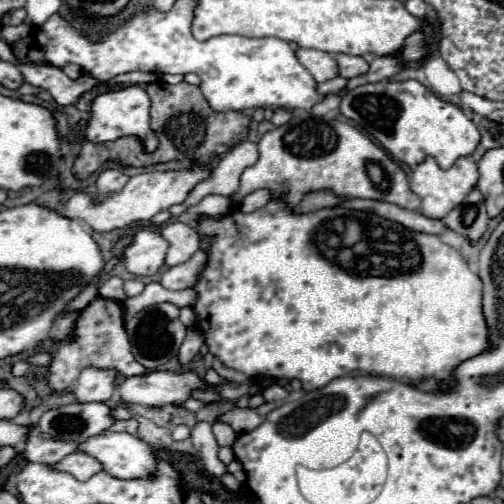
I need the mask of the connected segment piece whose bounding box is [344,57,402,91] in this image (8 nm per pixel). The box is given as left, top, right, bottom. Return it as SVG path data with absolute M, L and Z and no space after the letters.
M376 57L376 59L370 63L370 69L368 69L364 75L358 75L358 77L348 79L348 83L346 83L344 89L350 91L350 89L356 89L358 85L376 83L376 81L386 81L386 79L390 79L392 75L396 75L398 71L402 71L402 65L398 65L398 61L390 61L390 57Z

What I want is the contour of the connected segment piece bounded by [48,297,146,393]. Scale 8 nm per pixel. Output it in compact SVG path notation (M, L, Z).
M96 297L86 309L82 309L82 313L76 321L74 339L70 343L60 345L56 357L50 365L48 383L54 391L60 393L60 391L66 391L68 387L72 387L74 379L80 375L80 371L86 365L98 365L98 369L118 369L118 373L124 377L142 375L146 371L146 369L142 369L142 365L138 365L138 361L134 361L134 357L130 353L130 343L126 337L122 315L124 315L124 309L120 303L106 301L102 297Z

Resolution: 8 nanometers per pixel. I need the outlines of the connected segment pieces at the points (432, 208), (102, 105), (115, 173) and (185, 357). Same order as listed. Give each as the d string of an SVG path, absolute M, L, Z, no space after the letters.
M428 157L420 165L416 165L410 175L410 187L422 199L420 213L430 219L444 219L454 207L462 205L466 195L476 187L476 181L478 181L478 169L476 169L476 163L468 157L458 159L448 171L440 169L438 163L432 157Z
M140 85L110 89L98 95L90 109L90 123L86 127L86 137L92 143L106 143L126 135L136 135L146 153L154 153L158 149L158 137L150 127L150 97Z
M104 169L96 181L96 187L100 193L118 193L118 189L122 189L128 179L130 177L118 169Z
M187 329L186 337L180 347L180 353L178 353L178 359L180 363L190 363L192 357L200 351L202 347L202 333L198 329Z

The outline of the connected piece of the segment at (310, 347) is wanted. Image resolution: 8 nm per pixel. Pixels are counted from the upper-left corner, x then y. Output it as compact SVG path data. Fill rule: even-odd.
M270 201L262 209L254 213L242 213L240 209L232 209L222 219L204 219L198 223L200 235L214 235L212 249L208 255L208 263L204 271L200 273L194 289L198 291L198 301L194 305L194 313L198 317L198 327L204 333L204 339L208 343L208 351L218 357L226 367L246 373L248 377L256 375L272 375L276 379L300 379L302 387L306 391L322 389L332 379L344 377L350 371L366 371L390 379L408 379L408 381L424 381L434 377L436 381L444 385L454 385L452 371L466 359L472 359L492 347L488 339L488 325L482 313L482 281L476 273L468 269L468 263L464 257L454 251L450 245L442 243L438 235L428 233L416 233L410 231L398 223L386 221L384 217L342 209L342 207L330 207L320 209L318 213L306 213L306 215L294 215L282 201Z

